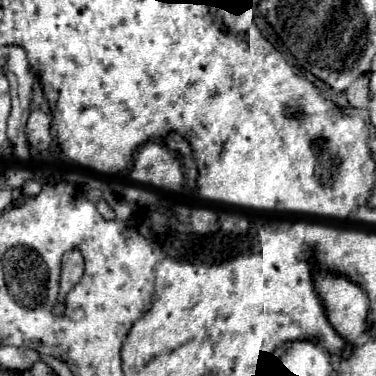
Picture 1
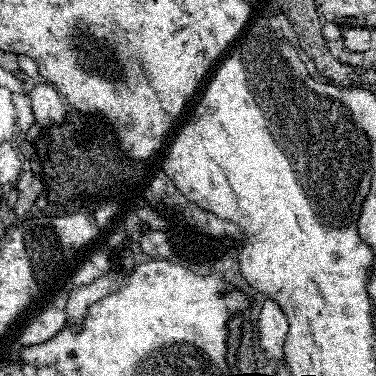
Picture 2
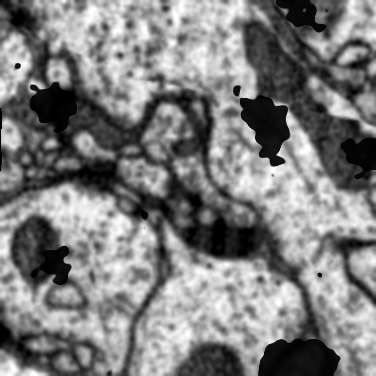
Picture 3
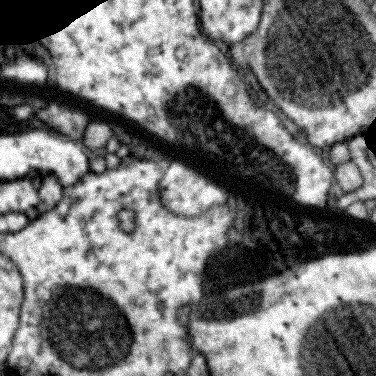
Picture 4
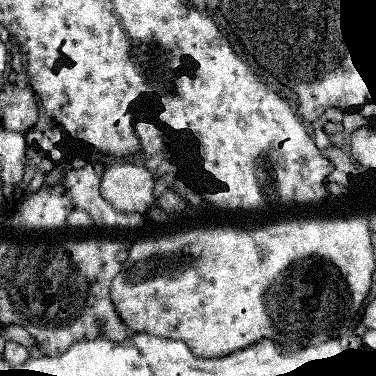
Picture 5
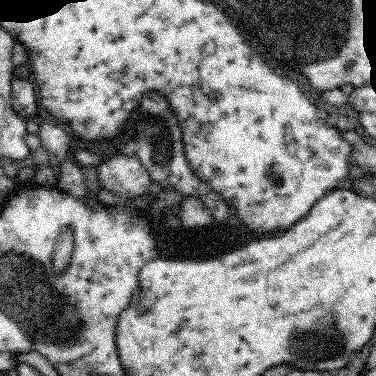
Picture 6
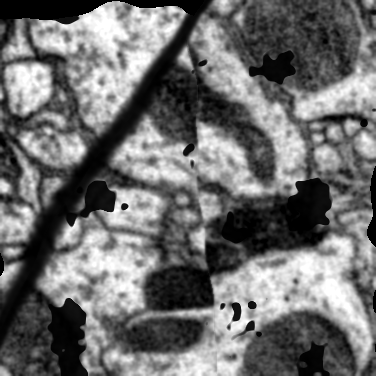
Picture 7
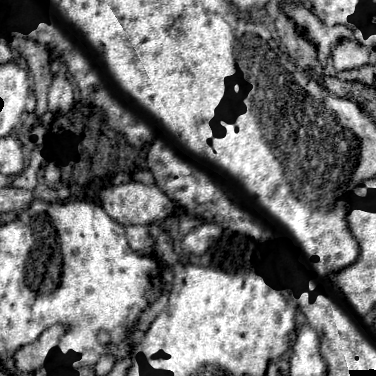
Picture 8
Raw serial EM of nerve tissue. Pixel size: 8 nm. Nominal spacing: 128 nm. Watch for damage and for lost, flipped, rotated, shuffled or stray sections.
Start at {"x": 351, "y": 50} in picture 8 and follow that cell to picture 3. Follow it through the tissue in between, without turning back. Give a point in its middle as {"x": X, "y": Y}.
{"x": 353, "y": 55}

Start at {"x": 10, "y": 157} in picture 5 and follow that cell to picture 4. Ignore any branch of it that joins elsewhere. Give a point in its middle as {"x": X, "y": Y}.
{"x": 51, "y": 193}

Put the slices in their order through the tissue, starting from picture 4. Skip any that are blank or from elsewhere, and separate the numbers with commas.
4, 7, 5, 6, 1, 3, 8, 2

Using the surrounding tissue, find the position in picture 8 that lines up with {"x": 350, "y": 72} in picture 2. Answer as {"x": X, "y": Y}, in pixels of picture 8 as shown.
{"x": 348, "y": 78}

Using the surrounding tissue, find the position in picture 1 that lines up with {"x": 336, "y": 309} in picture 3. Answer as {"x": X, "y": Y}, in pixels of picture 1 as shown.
{"x": 328, "y": 289}

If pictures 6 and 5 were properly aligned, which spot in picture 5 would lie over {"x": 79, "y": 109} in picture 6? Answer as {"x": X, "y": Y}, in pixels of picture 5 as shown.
{"x": 75, "y": 118}

